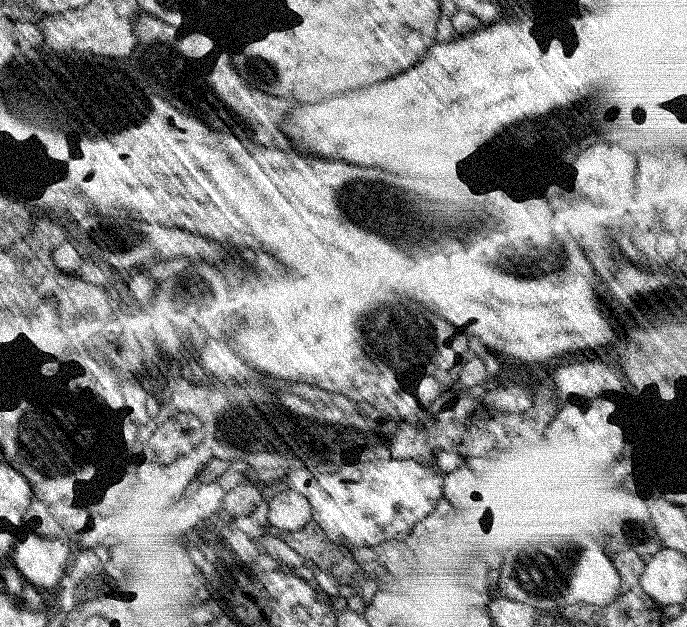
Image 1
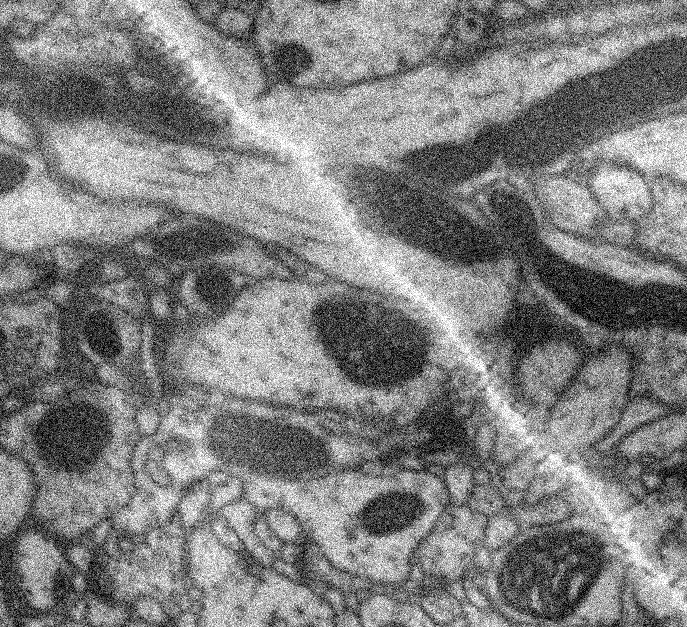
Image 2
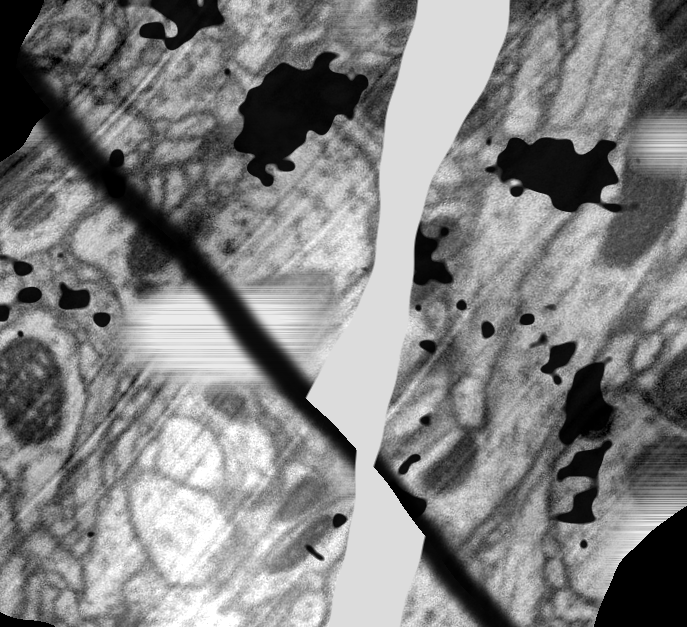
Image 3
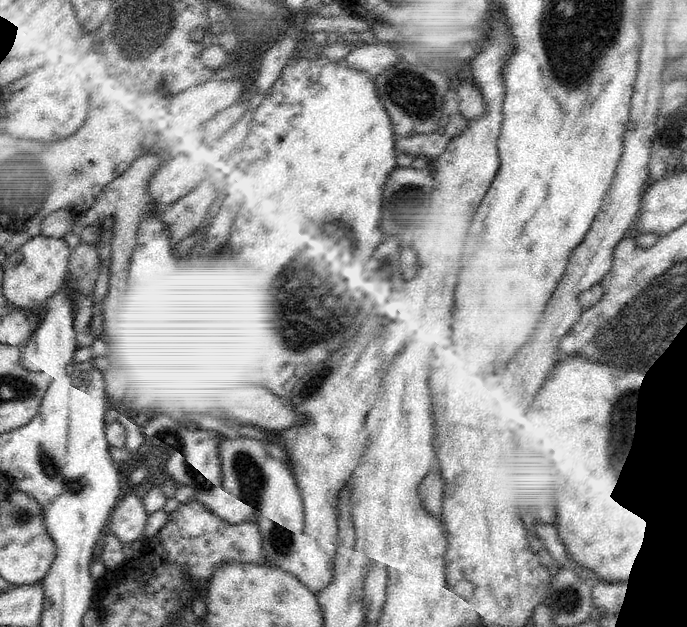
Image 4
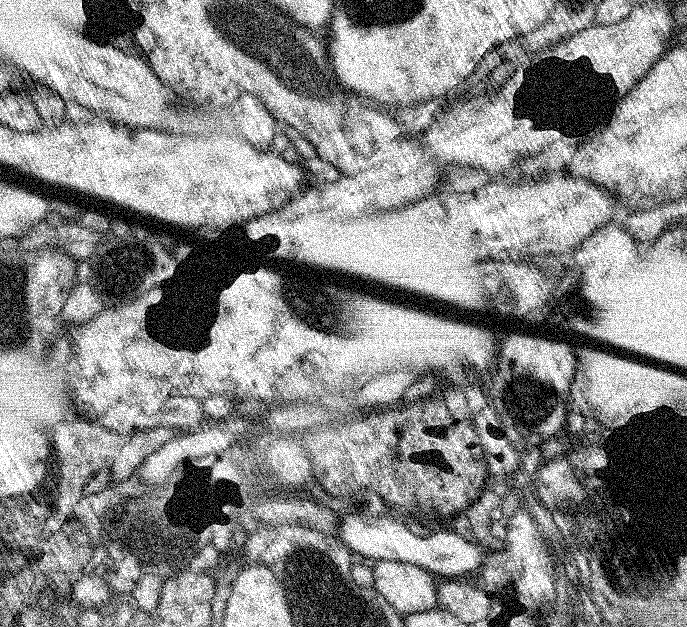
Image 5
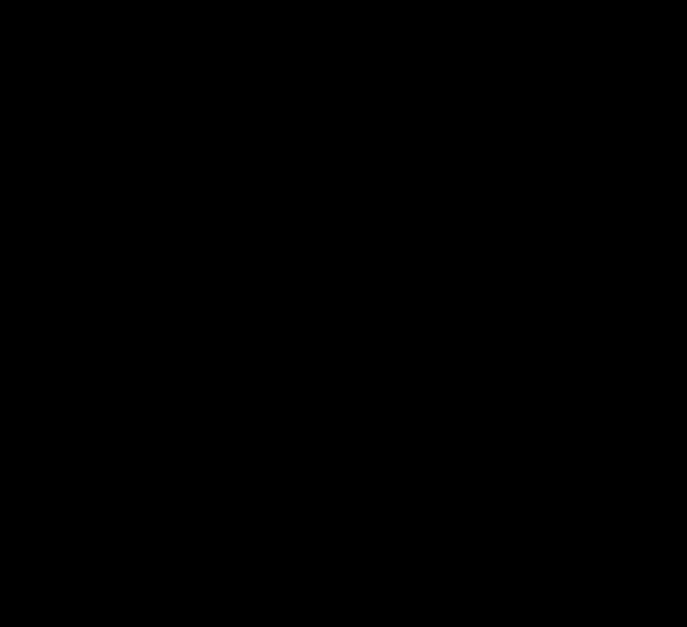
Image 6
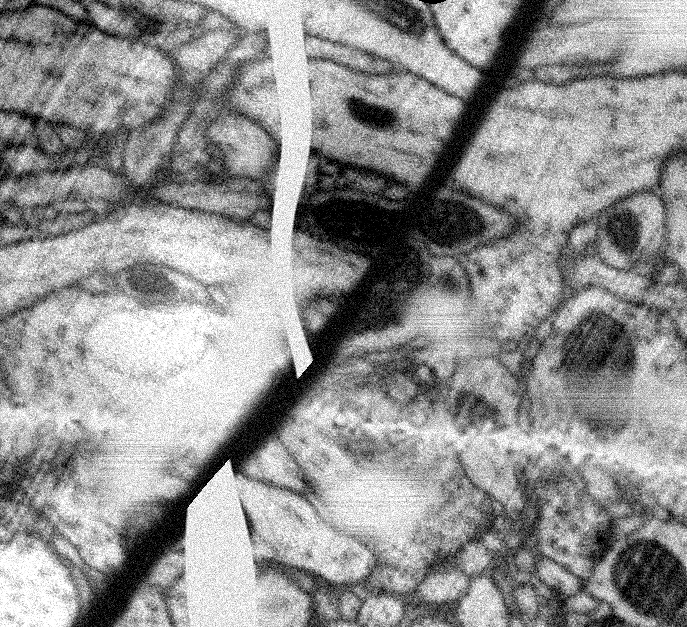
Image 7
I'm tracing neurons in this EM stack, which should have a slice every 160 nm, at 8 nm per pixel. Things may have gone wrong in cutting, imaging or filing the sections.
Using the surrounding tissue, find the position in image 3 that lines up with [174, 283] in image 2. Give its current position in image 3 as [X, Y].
[449, 185]

